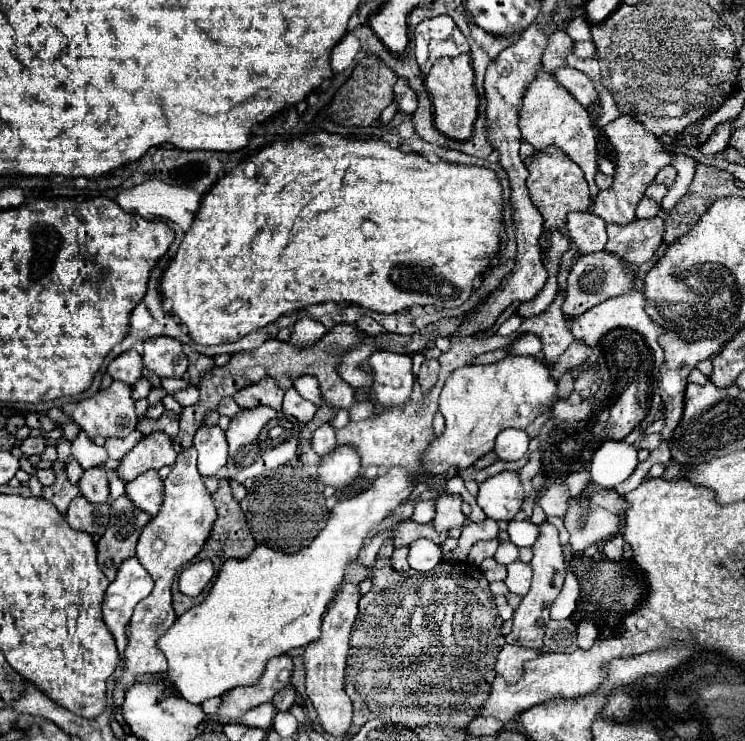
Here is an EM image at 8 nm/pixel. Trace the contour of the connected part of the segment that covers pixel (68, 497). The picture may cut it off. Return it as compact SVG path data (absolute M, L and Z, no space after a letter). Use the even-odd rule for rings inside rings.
M55 461L53 469L55 469L55 473L57 473L57 479L55 479L55 483L53 483L51 487L45 487L45 489L43 489L43 499L47 499L49 503L53 503L55 509L57 509L61 515L65 515L69 503L73 501L73 497L79 495L79 489L67 481L65 463Z

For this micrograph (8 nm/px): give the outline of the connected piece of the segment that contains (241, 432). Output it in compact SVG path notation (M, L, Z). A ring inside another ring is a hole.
M267 407L241 409L231 419L227 429L227 443L229 443L227 475L243 483L249 477L257 477L263 471L271 471L285 465L297 453L297 439L299 439L299 421L295 421L293 417L287 417L281 411Z

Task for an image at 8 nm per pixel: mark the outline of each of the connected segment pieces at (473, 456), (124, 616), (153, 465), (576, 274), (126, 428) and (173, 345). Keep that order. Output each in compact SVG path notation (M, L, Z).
M505 357L491 365L465 365L453 371L445 381L439 397L439 413L445 417L445 429L441 435L435 435L431 439L431 445L423 451L423 477L427 477L427 473L431 473L431 477L437 477L449 471L471 467L479 457L493 451L495 437L503 429L525 429L541 411L551 407L555 403L555 391L557 383L551 381L547 365L535 357Z
M131 557L131 559L123 561L123 565L119 567L119 573L117 573L117 579L109 585L109 589L105 593L103 619L117 641L121 661L123 661L123 653L127 647L125 627L129 625L135 605L141 599L145 599L151 593L151 589L153 589L151 575L139 563L137 557Z
M151 433L143 437L121 461L119 465L119 477L123 481L133 481L141 473L149 469L161 469L165 465L175 463L175 449L173 439L167 433Z
M599 251L599 253L589 253L589 255L579 257L569 271L567 283L569 283L567 297L565 297L565 303L561 309L563 309L565 317L573 319L573 317L583 315L587 309L591 309L591 307L595 307L611 297L617 297L617 295L631 291L635 285L635 279L633 279L633 271L627 269L617 255L613 257L611 253Z
M113 381L109 389L97 391L93 397L77 401L77 403L67 403L63 405L63 411L81 425L81 429L93 437L93 435L103 435L103 437L125 437L129 435L135 425L137 425L137 415L135 415L135 401L131 399L131 387L127 387L121 381Z
M151 337L145 341L145 353L143 363L159 377L177 377L187 371L187 357L183 353L183 347L173 337Z

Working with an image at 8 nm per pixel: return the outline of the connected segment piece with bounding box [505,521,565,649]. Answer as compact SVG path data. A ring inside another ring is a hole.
M541 523L539 525L539 539L533 545L533 583L527 595L515 609L513 615L513 631L505 637L509 645L519 645L519 647L533 647L533 649L543 649L543 633L547 623L551 621L549 617L549 604L555 601L555 597L561 591L563 579L565 579L565 561L563 561L563 551L557 539L557 529L551 523Z

